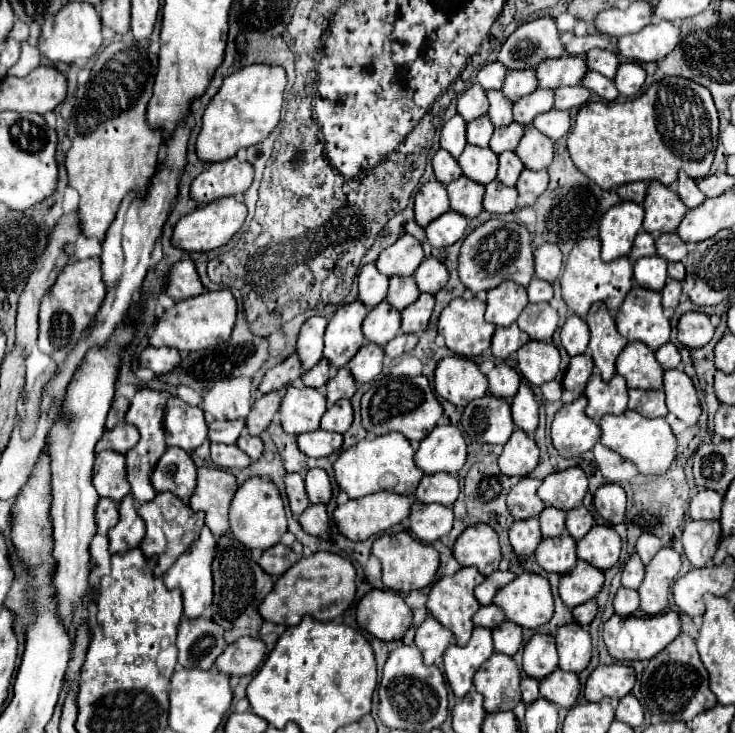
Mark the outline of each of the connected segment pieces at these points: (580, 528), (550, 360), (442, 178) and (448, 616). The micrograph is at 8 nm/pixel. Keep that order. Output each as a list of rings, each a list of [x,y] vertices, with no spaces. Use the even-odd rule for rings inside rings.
[[[577,505],[575,509],[571,509],[571,511],[567,513],[565,525],[567,525],[569,535],[571,535],[575,541],[579,541],[579,539],[581,539],[583,535],[587,535],[589,529],[593,527],[593,517],[591,517],[591,513],[589,513],[583,505]]]
[[[529,341],[519,351],[519,371],[531,385],[553,381],[559,371],[559,351],[551,341]]]
[[[439,149],[439,151],[433,155],[431,165],[433,165],[433,171],[435,171],[437,181],[443,183],[443,185],[449,185],[451,181],[455,181],[455,179],[461,177],[459,163],[457,163],[445,149]]]
[[[461,567],[453,577],[441,577],[437,583],[433,583],[433,587],[429,591],[429,599],[427,599],[429,613],[453,633],[457,645],[465,645],[471,639],[471,633],[473,633],[471,617],[481,607],[473,595],[473,591],[479,583],[483,583],[483,579],[485,577],[475,567]]]

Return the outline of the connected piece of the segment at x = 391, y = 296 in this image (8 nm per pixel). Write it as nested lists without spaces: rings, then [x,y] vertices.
[[[391,277],[389,279],[389,291],[387,291],[387,303],[395,307],[397,311],[403,311],[413,301],[419,299],[417,285],[413,283],[413,277]]]

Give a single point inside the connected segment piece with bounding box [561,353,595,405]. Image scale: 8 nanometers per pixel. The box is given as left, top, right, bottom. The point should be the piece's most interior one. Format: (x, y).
(580, 369)

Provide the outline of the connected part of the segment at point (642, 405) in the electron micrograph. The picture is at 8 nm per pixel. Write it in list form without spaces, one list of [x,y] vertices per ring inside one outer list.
[[[629,389],[629,409],[645,415],[645,417],[665,417],[665,393],[663,391],[643,391]]]

